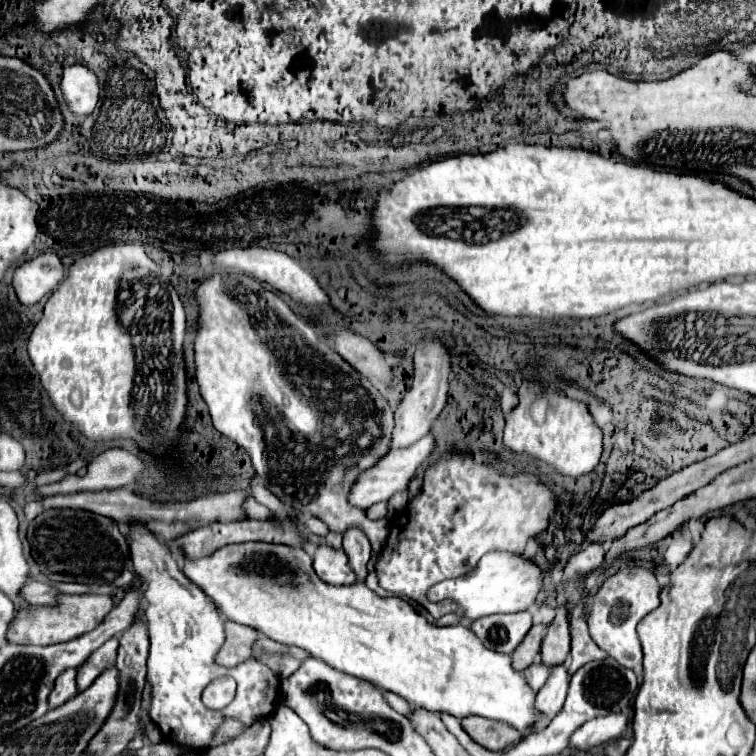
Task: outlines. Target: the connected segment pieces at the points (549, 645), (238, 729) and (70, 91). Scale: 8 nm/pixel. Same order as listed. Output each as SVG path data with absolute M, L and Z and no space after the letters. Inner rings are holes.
M564 606L556 608L554 620L546 628L546 636L542 640L540 658L542 664L550 668L556 664L564 664L570 652L570 624L568 624L568 610Z
M224 720L224 724L220 724L220 728L216 732L216 746L220 746L222 742L238 738L246 730L248 728L244 728L244 724L240 724L240 720Z
M72 64L64 70L60 88L66 96L68 108L76 116L88 116L100 96L100 84L96 74L86 64Z

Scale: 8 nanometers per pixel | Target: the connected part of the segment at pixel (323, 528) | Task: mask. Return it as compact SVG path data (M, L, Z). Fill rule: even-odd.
M310 516L308 520L306 520L306 526L308 526L308 530L310 532L314 532L314 534L318 534L318 536L326 536L330 530L328 530L328 524L324 524L322 520L318 520L318 518L314 518L314 516Z

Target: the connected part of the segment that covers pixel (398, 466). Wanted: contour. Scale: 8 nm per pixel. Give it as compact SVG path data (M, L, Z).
M428 434L424 436L422 440L418 440L416 444L408 446L408 448L400 448L400 450L388 450L386 456L382 456L372 468L368 468L368 472L362 472L354 486L352 486L352 492L348 494L348 502L356 508L362 508L366 510L368 506L380 502L380 500L390 500L390 496L394 492L400 492L400 490L406 490L408 488L408 480L412 478L414 470L424 462L424 458L428 458L428 454L434 450L434 436Z

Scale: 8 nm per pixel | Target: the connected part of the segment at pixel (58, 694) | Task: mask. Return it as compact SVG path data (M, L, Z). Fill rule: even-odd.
M66 670L58 680L56 686L48 698L48 708L58 708L60 704L68 702L76 694L76 670Z

